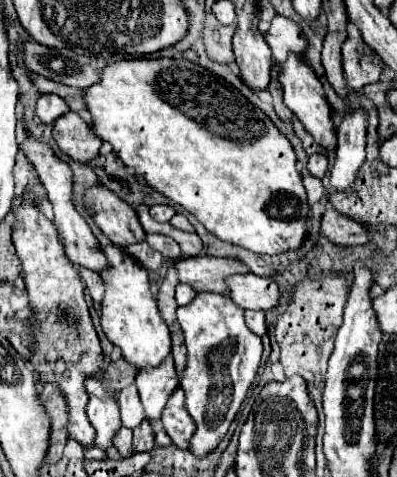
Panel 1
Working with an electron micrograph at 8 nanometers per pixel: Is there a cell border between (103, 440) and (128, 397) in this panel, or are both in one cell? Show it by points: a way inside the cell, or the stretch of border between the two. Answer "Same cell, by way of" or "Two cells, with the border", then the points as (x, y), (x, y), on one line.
Two cells, with the border (115, 396), (117, 408), (120, 410), (121, 424), (123, 426)

